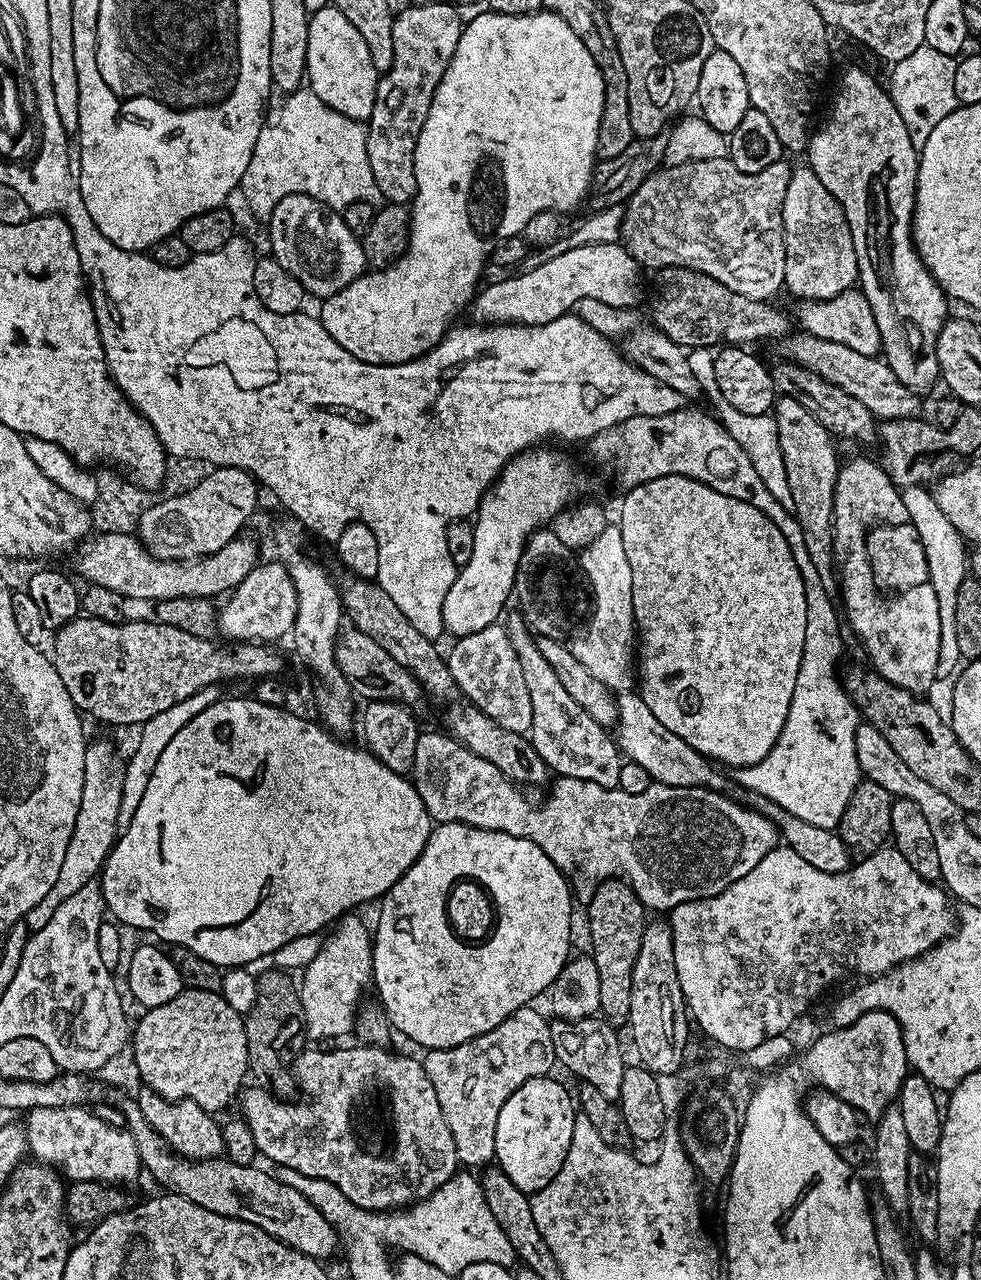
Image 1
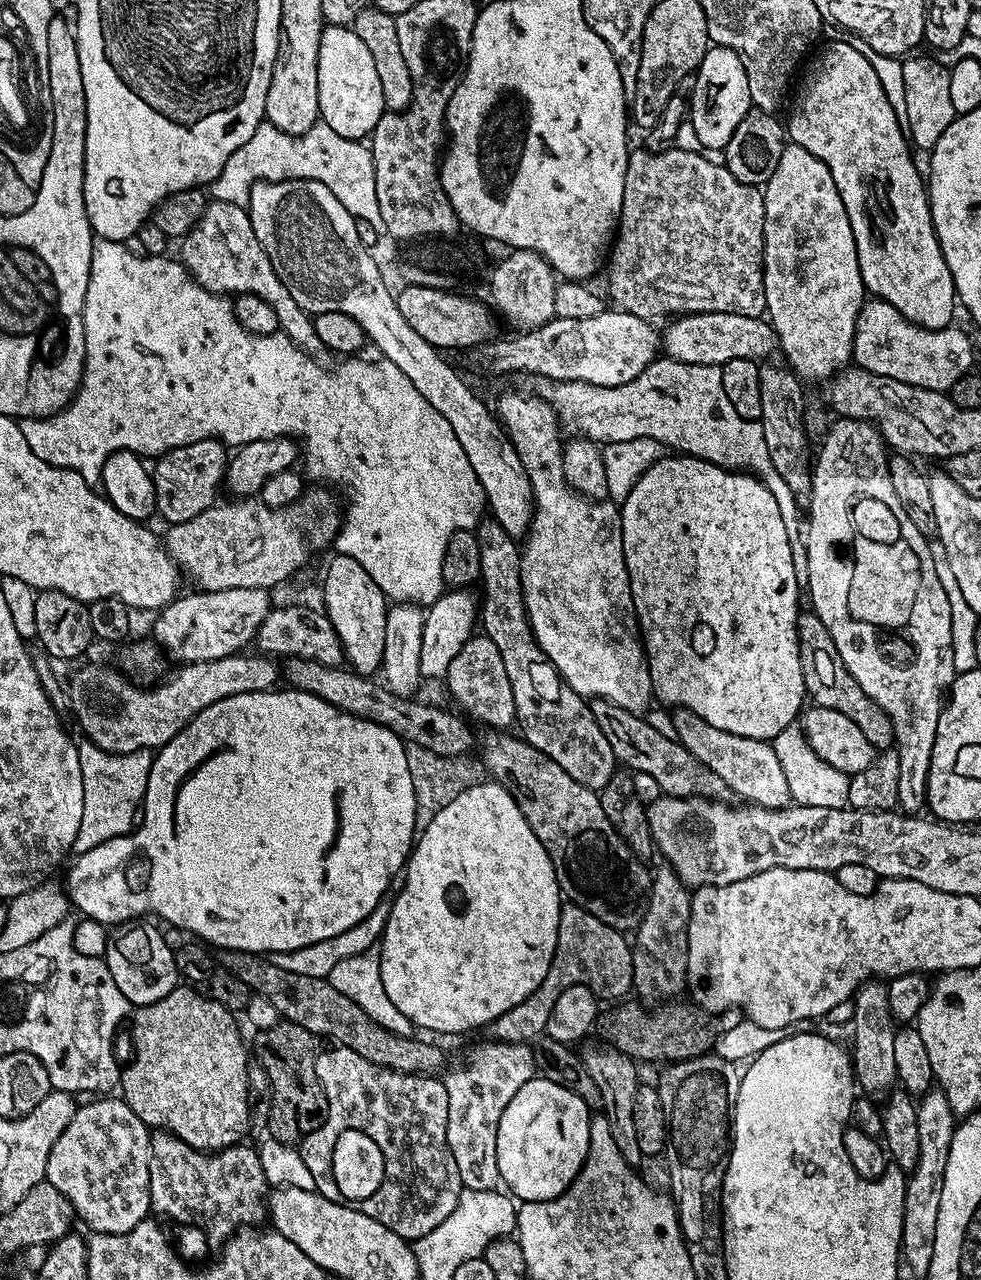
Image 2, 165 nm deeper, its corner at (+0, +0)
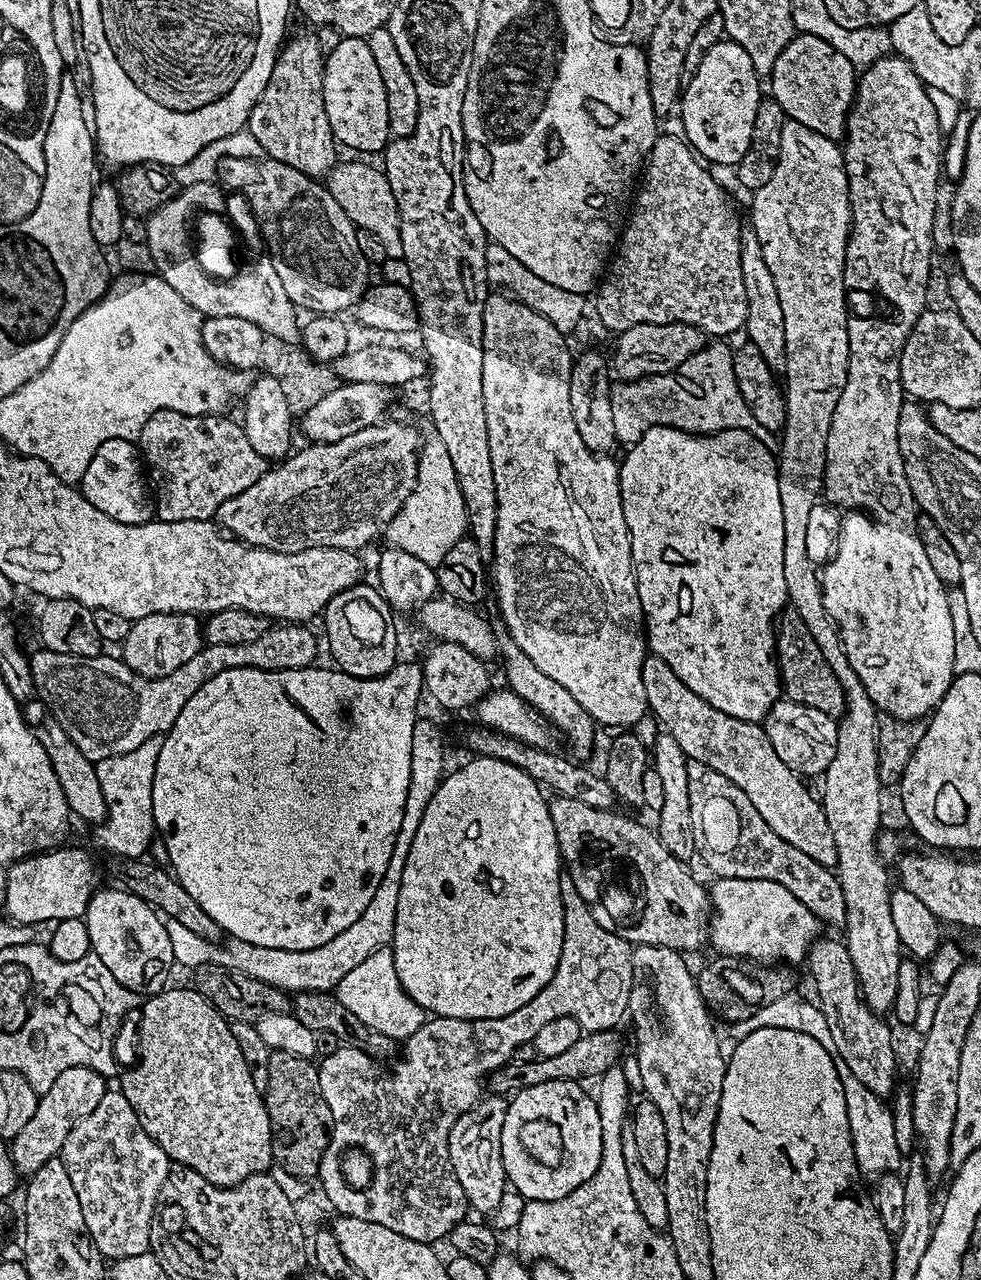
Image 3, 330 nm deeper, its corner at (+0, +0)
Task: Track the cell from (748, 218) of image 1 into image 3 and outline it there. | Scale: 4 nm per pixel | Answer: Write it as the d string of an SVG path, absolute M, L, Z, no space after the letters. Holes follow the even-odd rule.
M657 135L654 146L648 151L648 158L642 169L642 183L635 193L630 215L623 225L622 235L619 237L618 247L615 249L614 259L610 264L610 271L599 281L598 291L595 293L595 296L597 295L596 316L600 319L601 326L609 328L612 334L625 332L630 326L639 324L689 324L700 329L709 337L728 338L724 336L730 335L731 332L739 333L746 322L746 284L742 282L742 254L740 253L742 225L740 225L739 218L736 217L735 210L732 209L731 202L728 201L727 194L720 189L719 182L707 172L709 169L701 163L691 147L679 135L677 136Z

